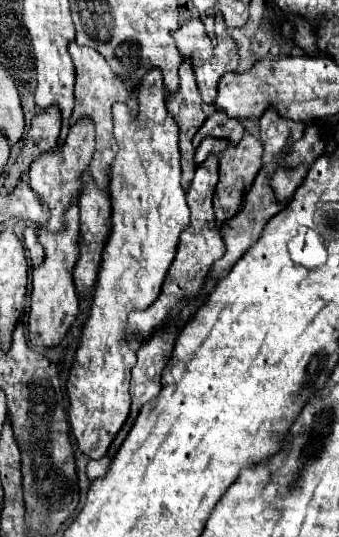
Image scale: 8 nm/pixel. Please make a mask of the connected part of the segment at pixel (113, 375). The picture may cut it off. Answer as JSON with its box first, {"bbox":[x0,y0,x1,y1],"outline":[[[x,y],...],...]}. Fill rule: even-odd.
{"bbox":[67,69,189,459],"outline":[[[151,69],[143,77],[137,99],[137,117],[131,117],[129,107],[123,103],[115,103],[113,107],[119,151],[111,167],[111,199],[107,191],[101,191],[95,185],[91,175],[83,177],[85,187],[79,199],[81,255],[73,269],[73,279],[77,293],[83,299],[89,299],[93,289],[95,295],[91,313],[83,323],[81,343],[69,369],[67,397],[71,433],[77,441],[77,449],[89,459],[101,459],[107,453],[129,415],[129,371],[135,365],[137,355],[129,349],[125,339],[127,315],[135,309],[147,309],[157,299],[165,275],[175,259],[181,231],[189,225],[189,207],[181,187],[181,155],[177,147],[179,127],[173,123],[171,115],[167,115],[163,77],[159,69]],[[109,231],[111,235],[107,241]]]}

